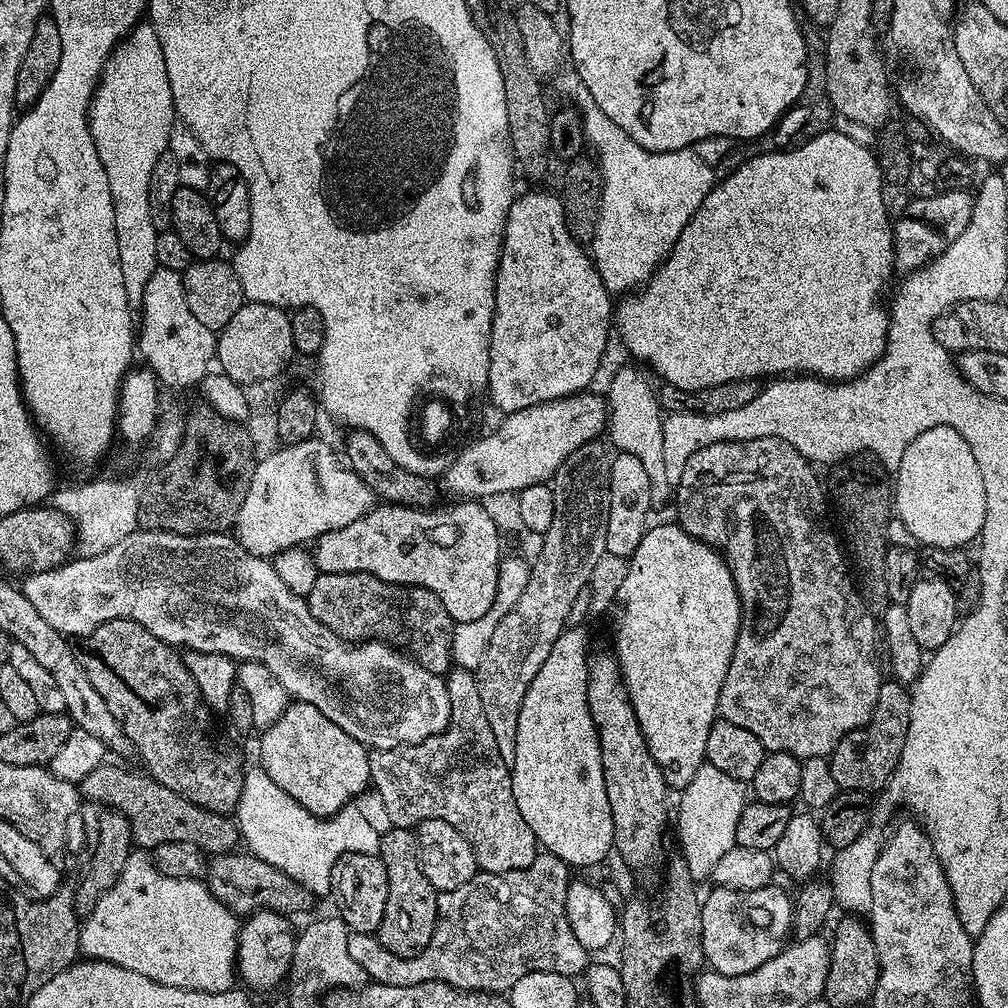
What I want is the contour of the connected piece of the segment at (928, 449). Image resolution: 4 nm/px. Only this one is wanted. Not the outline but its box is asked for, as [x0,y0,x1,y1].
[894,426,986,548]

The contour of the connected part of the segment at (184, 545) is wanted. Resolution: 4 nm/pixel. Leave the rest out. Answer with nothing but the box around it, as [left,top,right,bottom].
[22,530,450,750]

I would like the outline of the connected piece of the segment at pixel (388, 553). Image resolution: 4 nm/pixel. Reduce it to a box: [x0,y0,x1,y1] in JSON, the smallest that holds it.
[315,502,502,624]

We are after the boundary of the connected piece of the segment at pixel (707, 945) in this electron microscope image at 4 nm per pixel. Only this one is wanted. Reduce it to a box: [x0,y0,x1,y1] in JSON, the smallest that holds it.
[701,886,794,976]

